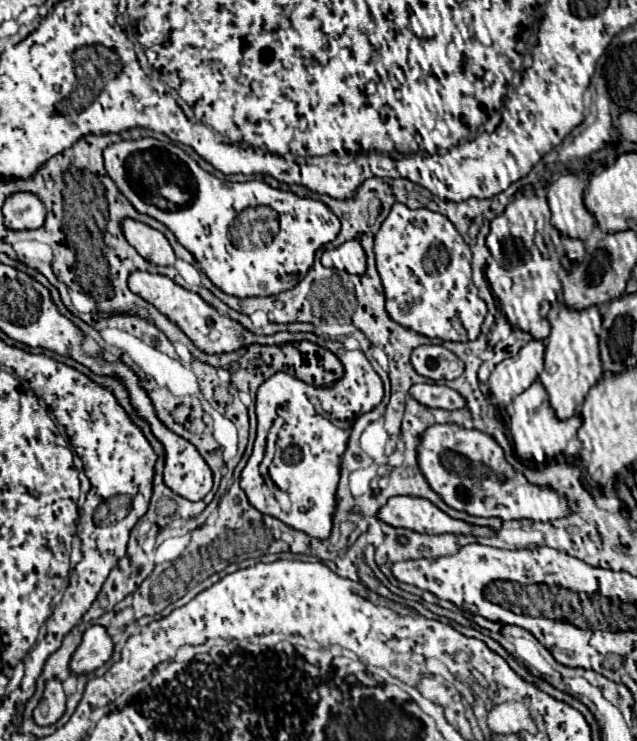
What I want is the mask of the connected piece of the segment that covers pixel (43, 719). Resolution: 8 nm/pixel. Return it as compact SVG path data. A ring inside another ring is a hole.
M47 681L43 699L33 711L33 721L37 725L53 725L65 713L65 693L61 681Z

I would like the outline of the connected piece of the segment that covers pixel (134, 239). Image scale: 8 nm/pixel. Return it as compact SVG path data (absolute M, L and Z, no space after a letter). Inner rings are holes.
M131 219L123 221L123 233L125 233L125 239L129 241L129 245L135 247L137 253L145 261L149 261L153 265L173 265L175 263L177 257L163 233L159 233L139 221L131 221Z

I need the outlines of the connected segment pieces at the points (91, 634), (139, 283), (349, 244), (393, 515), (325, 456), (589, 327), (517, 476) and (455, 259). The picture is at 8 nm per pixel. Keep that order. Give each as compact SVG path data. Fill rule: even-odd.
M93 625L83 633L83 641L71 657L69 671L71 671L71 675L93 673L103 663L109 661L111 653L113 653L113 643L111 643L111 637L107 635L105 627Z
M135 271L129 277L129 289L135 295L139 295L141 299L145 299L147 303L153 303L167 319L177 323L177 326L195 343L197 349L211 353L211 355L229 353L229 351L235 351L239 347L247 347L247 345L253 345L253 343L277 345L277 337L291 337L289 333L275 333L275 335L269 335L269 337L253 335L251 331L245 331L237 321L219 315L213 307L205 307L209 303L205 303L198 294L175 285L169 277L163 277L163 275L151 275L151 273Z
M351 239L335 249L327 249L323 253L323 259L325 259L325 265L333 265L335 269L343 269L351 275L363 275L367 269L365 251L359 239Z
M399 495L391 497L387 505L379 511L379 519L393 525L405 527L417 533L453 533L453 535L473 535L473 537L493 537L491 527L479 527L465 521L457 521L443 513L437 505L421 497Z
M319 339L319 345L333 351L345 367L343 381L337 381L331 389L315 389L303 381L287 373L277 373L269 377L257 390L257 439L253 445L253 453L241 471L241 489L247 493L249 503L261 511L263 515L277 517L285 525L305 531L311 537L327 539L331 535L331 519L337 505L337 483L339 483L339 457L347 449L349 429L353 421L375 409L383 399L383 383L381 377L375 373L371 363L361 351L347 351L339 341L325 341ZM283 415L285 425L277 437L277 451L275 459L269 467L271 481L283 489L291 497L291 513L283 513L267 489L261 473L259 463L265 451L265 435L269 431L275 417Z
M561 299L551 303L549 323L551 335L545 347L545 369L539 375L539 381L549 393L551 407L555 409L559 419L567 419L577 413L585 395L589 393L591 385L599 381L603 375L603 365L599 357L599 337L601 332L603 314L598 306L591 309L569 309Z
M455 423L431 425L421 437L419 467L431 489L439 493L449 507L467 511L469 515L553 521L573 513L573 507L563 495L551 487L529 483L523 473L507 463L501 445L477 429L465 429Z
M395 203L375 235L375 257L385 289L385 309L393 321L425 337L439 337L441 341L473 341L479 337L487 307L485 301L477 297L477 287L471 281L471 249L445 215L429 209L409 209L403 203Z

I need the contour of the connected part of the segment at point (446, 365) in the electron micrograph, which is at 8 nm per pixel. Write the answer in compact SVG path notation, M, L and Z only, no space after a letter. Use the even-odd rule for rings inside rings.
M421 345L411 353L415 371L433 381L451 381L463 373L463 361L443 345Z

